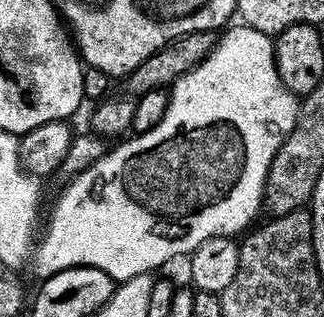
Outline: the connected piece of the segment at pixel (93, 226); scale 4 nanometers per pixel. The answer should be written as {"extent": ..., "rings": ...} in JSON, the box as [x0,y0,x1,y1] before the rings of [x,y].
{"extent":[34,27,300,282],"rings":[[[227,27],[217,37],[214,49],[200,66],[193,68],[189,74],[180,77],[172,85],[169,89],[169,104],[166,113],[154,129],[123,139],[119,143],[123,143],[119,148],[111,147],[106,156],[101,157],[90,169],[75,176],[62,188],[63,192],[59,194],[58,201],[54,204],[54,213],[50,216],[50,225],[47,226],[46,233],[43,234],[42,241],[39,242],[38,249],[34,252],[34,268],[39,272],[39,277],[54,276],[57,272],[63,272],[69,268],[99,268],[104,270],[104,274],[108,274],[115,282],[154,274],[157,273],[157,268],[164,267],[169,260],[174,260],[177,256],[189,257],[190,253],[196,250],[196,246],[200,246],[200,242],[213,236],[237,237],[239,234],[245,233],[259,219],[259,217],[257,218],[258,211],[264,208],[269,167],[272,166],[273,158],[276,157],[281,144],[285,142],[286,136],[294,128],[300,100],[294,93],[286,89],[276,70],[274,40],[255,28],[234,27]]]}

